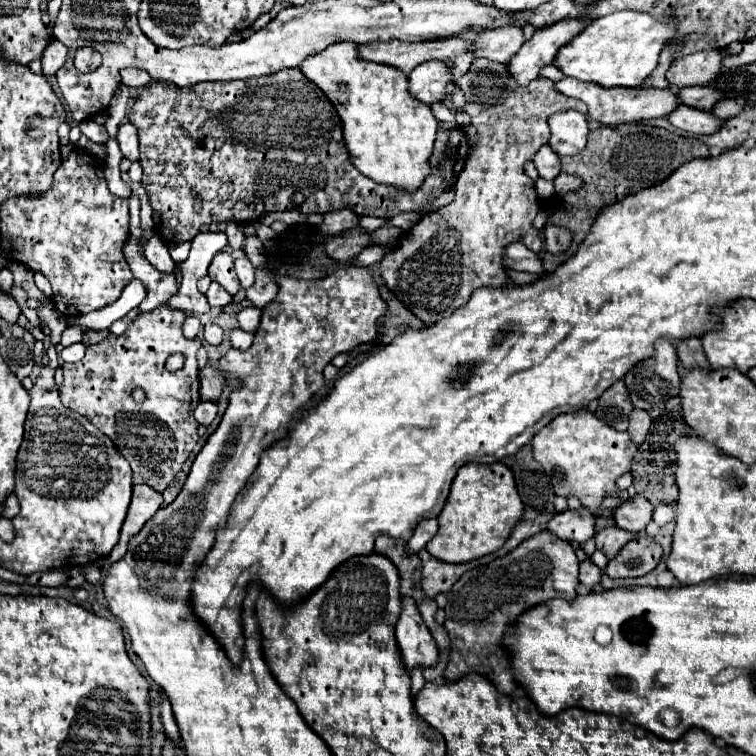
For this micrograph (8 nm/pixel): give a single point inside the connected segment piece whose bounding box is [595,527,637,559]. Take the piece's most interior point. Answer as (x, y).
(609, 540)

